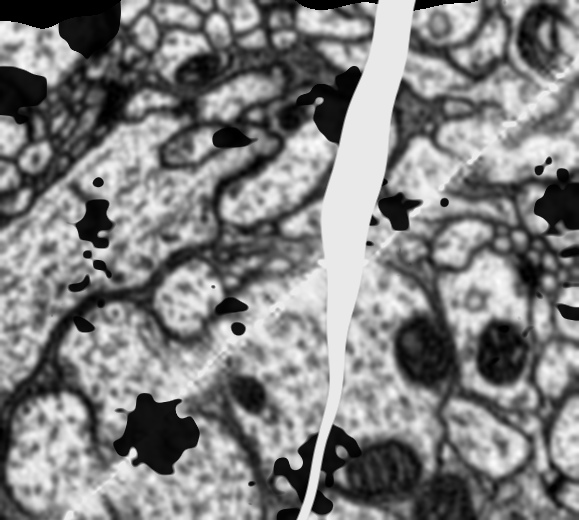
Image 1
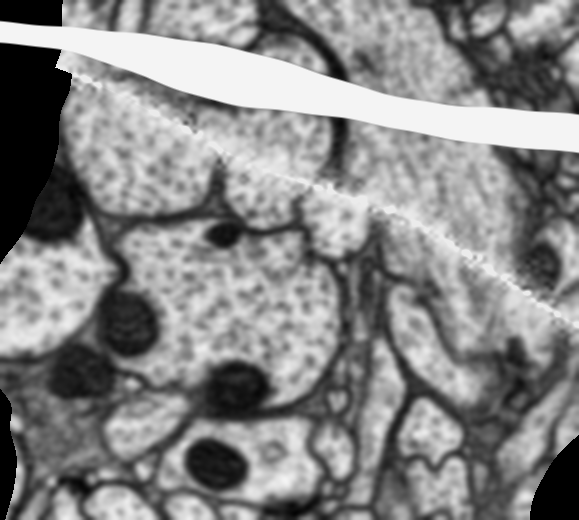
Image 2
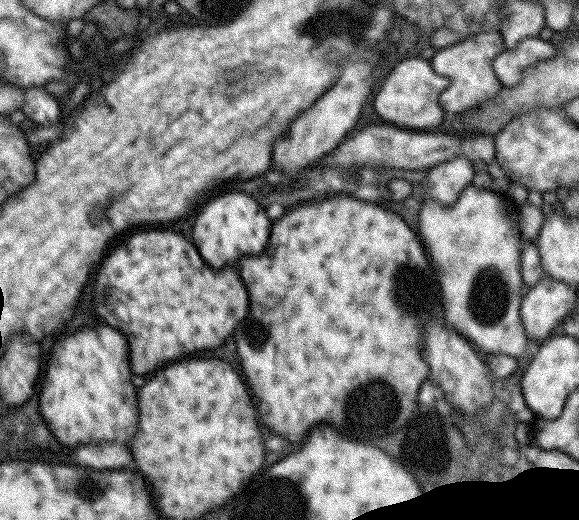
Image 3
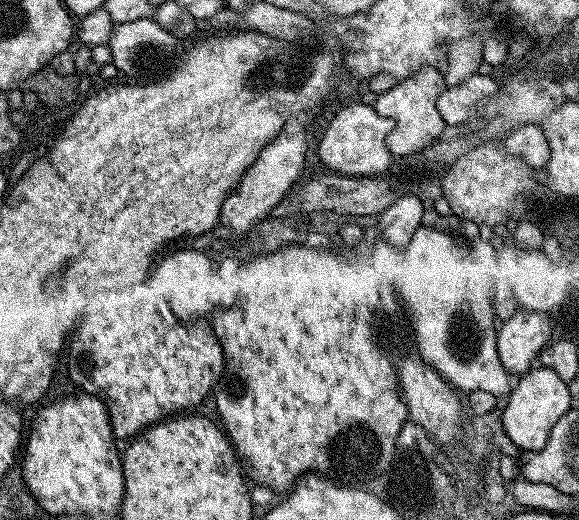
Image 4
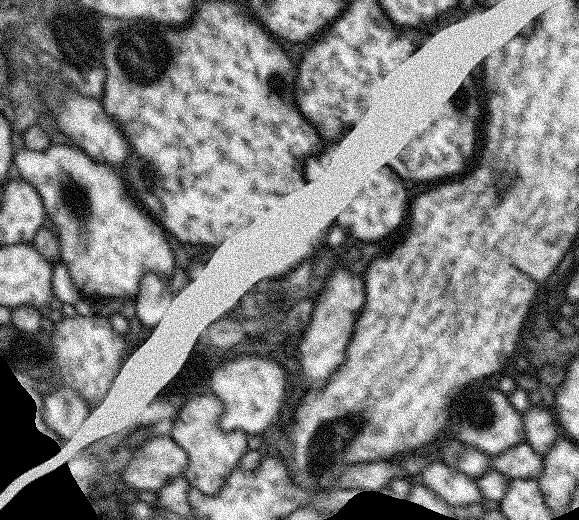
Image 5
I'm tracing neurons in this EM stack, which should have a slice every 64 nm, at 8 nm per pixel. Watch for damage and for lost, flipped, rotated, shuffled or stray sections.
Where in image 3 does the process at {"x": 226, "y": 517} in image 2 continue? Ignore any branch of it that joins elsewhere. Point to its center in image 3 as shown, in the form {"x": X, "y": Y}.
{"x": 530, "y": 262}

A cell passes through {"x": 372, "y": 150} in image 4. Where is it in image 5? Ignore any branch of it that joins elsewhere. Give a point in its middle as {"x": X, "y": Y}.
{"x": 248, "y": 391}

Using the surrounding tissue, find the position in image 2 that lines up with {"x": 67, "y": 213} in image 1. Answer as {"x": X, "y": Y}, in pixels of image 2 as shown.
{"x": 434, "y": 78}

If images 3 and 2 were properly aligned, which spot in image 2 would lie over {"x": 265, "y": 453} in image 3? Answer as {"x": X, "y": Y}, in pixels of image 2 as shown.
{"x": 108, "y": 217}

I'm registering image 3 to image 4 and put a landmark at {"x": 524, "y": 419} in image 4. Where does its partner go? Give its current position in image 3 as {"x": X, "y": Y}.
{"x": 543, "y": 386}

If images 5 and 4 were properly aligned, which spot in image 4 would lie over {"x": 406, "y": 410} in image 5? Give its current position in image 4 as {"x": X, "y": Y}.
{"x": 212, "y": 76}

